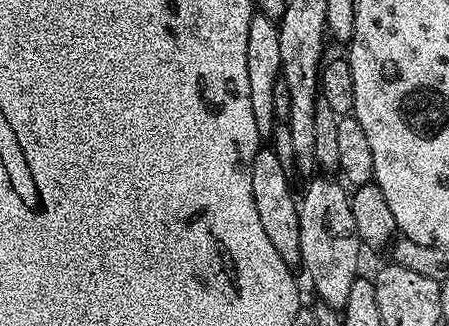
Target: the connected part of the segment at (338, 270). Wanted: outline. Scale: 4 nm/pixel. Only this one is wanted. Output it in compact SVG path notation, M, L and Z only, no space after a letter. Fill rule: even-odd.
M321 174L318 180L313 180L305 188L305 193L300 193L297 213L299 214L299 250L301 251L300 267L305 268L313 288L317 291L317 300L336 310L344 309L351 282L359 278L357 267L361 264L361 252L363 245L355 230L355 218L351 218L351 206L349 205L350 193L340 183L328 180L328 175Z

